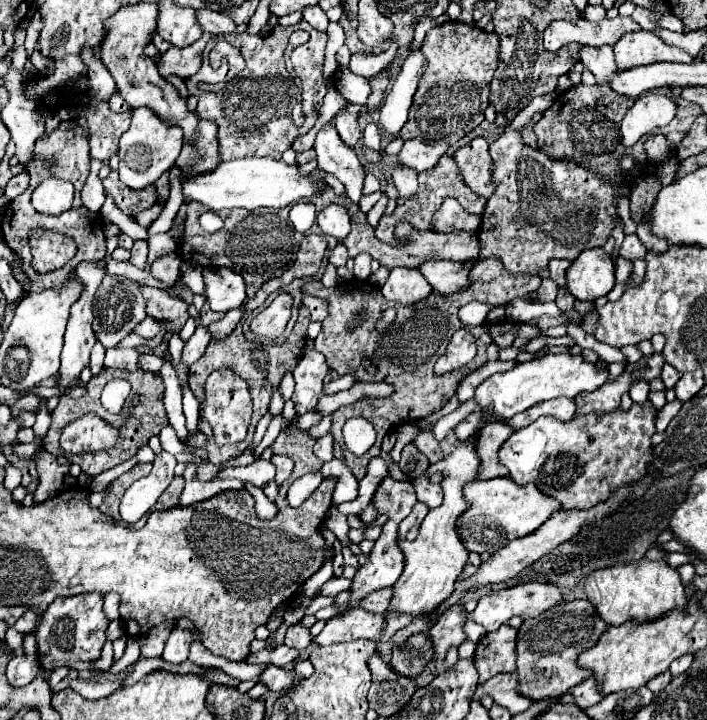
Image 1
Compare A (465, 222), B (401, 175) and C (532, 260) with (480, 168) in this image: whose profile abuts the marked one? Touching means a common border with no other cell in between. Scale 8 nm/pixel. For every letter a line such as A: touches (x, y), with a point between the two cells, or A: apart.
A: apart
B: apart
C: touches (492, 170)

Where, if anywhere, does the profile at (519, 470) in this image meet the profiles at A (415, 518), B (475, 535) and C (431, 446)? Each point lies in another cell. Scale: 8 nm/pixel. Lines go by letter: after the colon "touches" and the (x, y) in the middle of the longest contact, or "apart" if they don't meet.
A: apart
B: touches (538, 489)
C: apart

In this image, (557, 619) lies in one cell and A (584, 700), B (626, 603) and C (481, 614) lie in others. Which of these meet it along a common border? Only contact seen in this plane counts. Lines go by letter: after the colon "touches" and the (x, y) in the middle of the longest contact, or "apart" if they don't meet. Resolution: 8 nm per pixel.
A: touches (580, 683)
B: touches (597, 612)
C: touches (544, 612)

